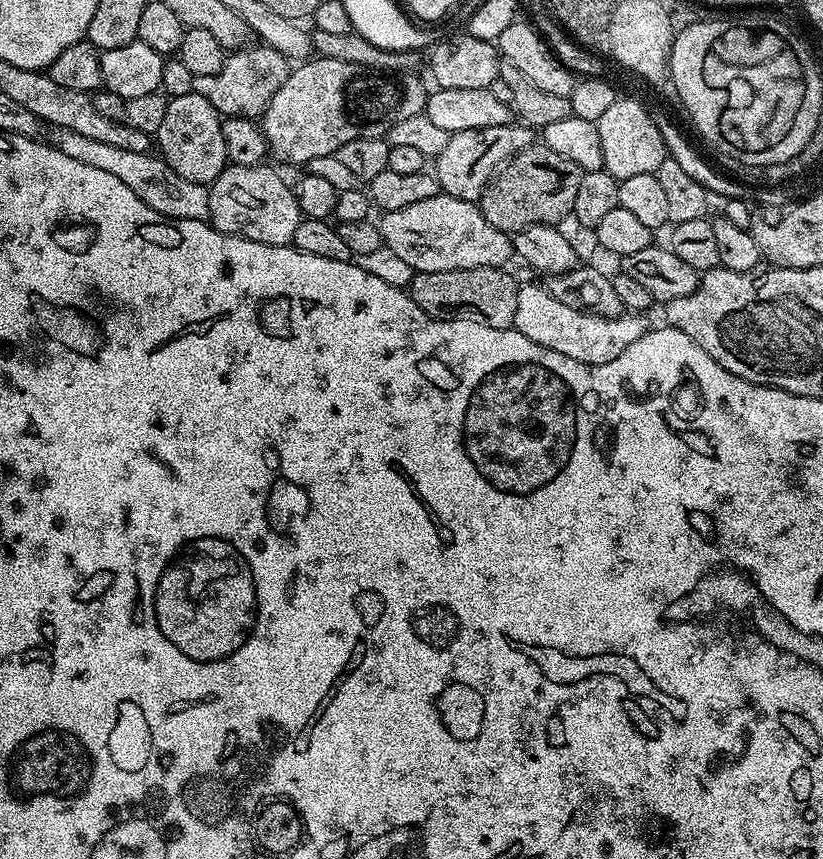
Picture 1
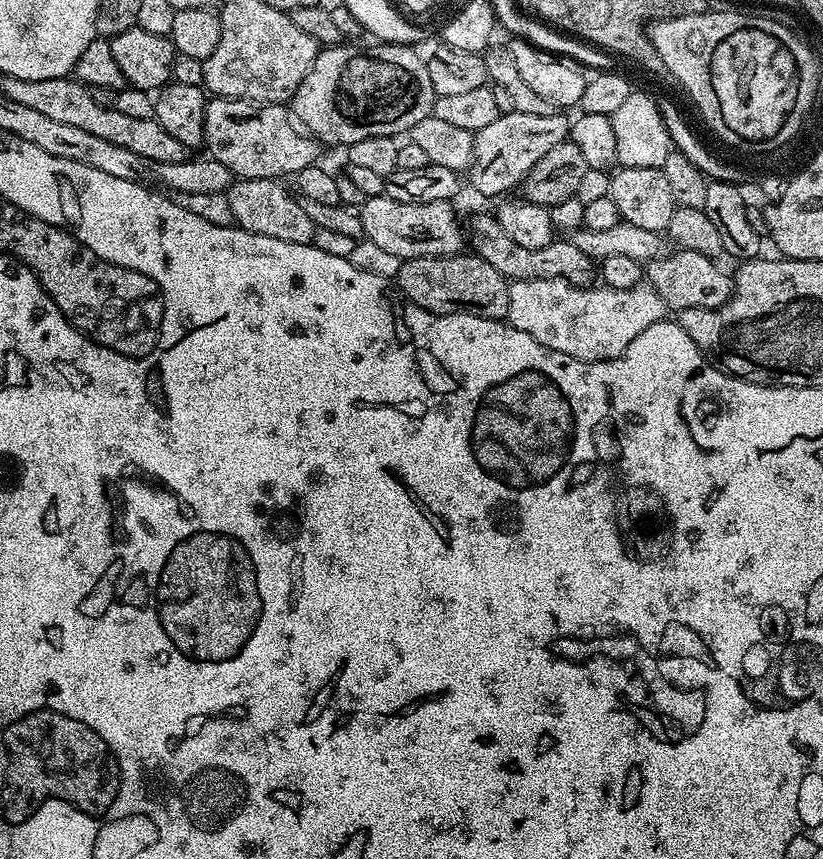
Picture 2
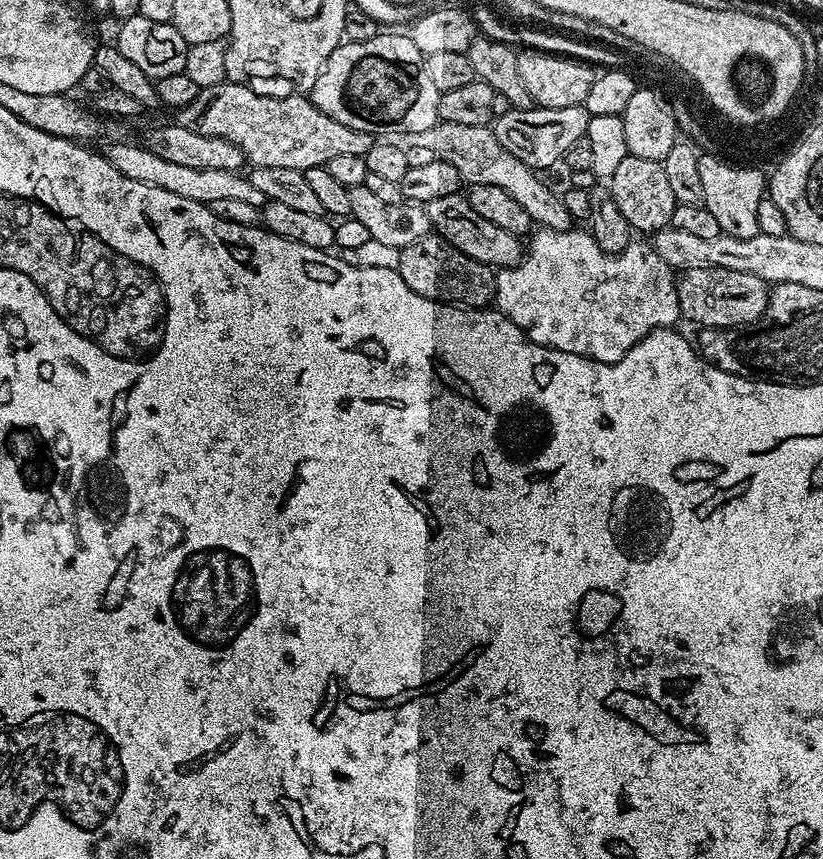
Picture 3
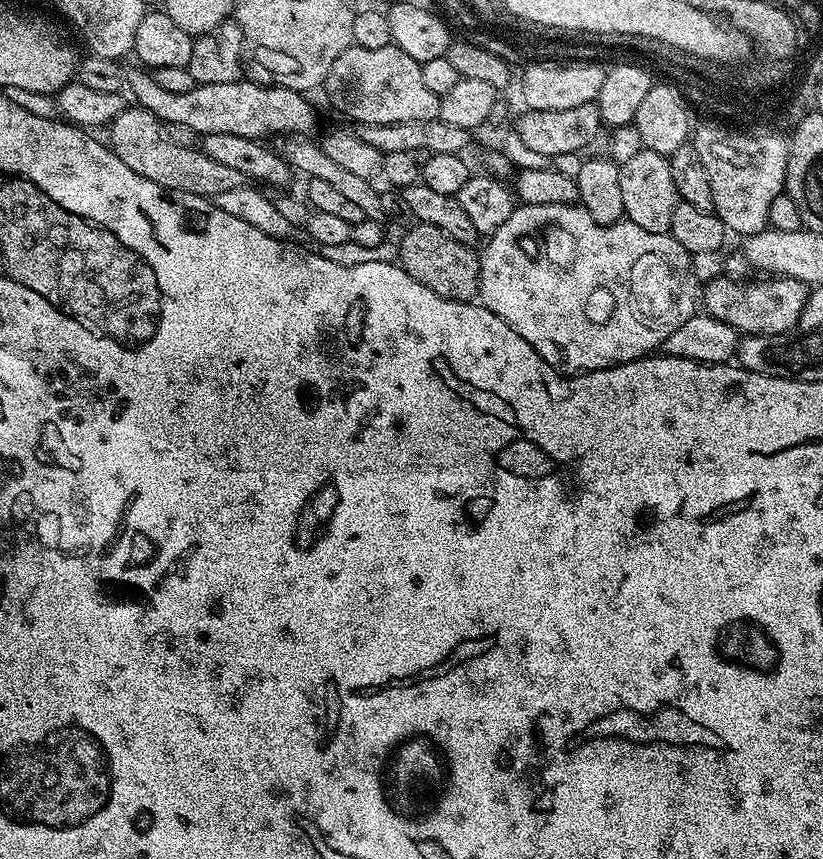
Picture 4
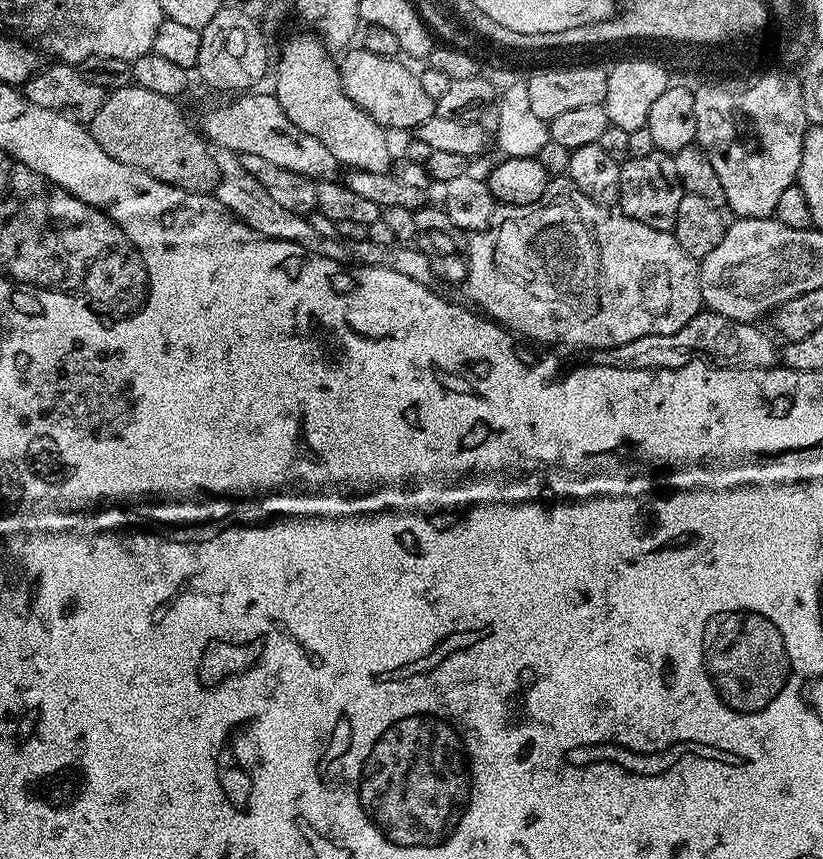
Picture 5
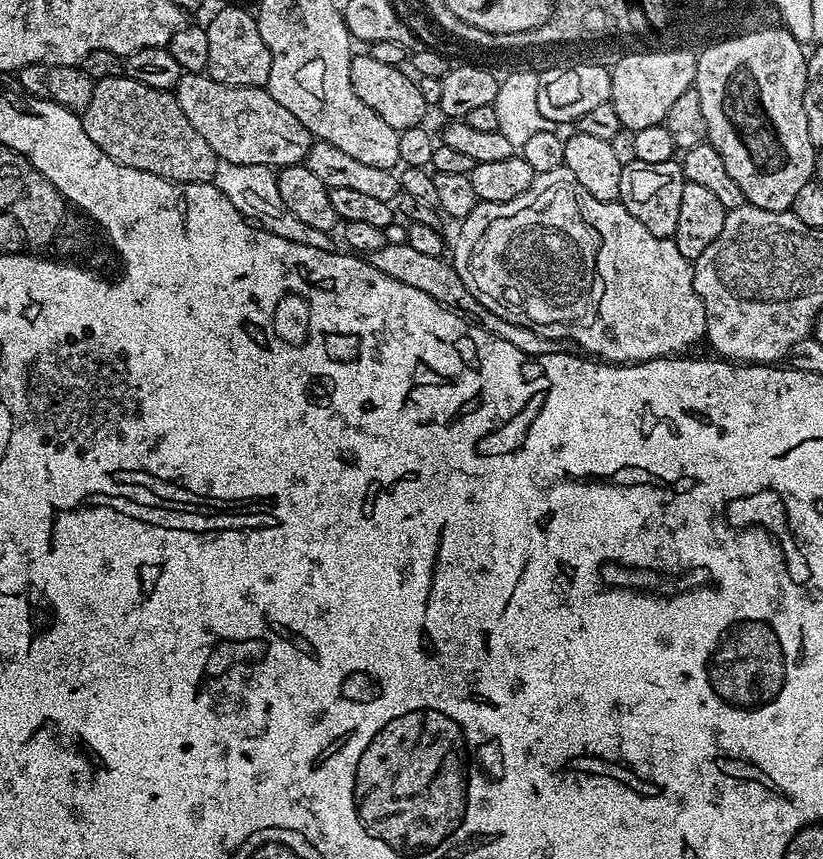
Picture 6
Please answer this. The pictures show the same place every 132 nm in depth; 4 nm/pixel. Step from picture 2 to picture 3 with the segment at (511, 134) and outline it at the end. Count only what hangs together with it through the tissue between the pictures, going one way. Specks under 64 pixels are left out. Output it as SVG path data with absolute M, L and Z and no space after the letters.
M578 104L565 108L509 107L507 111L501 111L494 120L498 142L506 150L510 150L514 158L518 158L533 170L552 168L559 160L561 163L567 157L569 146L585 139L588 134L588 111Z

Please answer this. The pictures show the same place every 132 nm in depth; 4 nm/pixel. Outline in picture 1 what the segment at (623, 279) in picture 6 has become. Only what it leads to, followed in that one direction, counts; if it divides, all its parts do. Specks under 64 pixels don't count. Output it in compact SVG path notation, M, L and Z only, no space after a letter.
M520 284L518 290L518 310L514 310L514 327L530 342L542 346L546 350L554 350L558 354L566 354L566 358L574 358L574 362L583 364L605 364L614 362L626 346L638 342L650 331L649 317L639 312L625 311L613 320L596 316L593 312L583 312L581 308L566 306L566 302L558 302L547 287L536 284Z

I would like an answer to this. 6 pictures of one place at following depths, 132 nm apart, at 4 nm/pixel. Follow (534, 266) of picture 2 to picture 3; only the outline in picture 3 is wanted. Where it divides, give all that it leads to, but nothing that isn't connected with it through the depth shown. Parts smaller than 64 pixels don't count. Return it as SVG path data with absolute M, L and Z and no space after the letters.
M460 192L446 194L442 198L434 198L426 207L431 231L450 242L462 254L488 264L493 270L513 268L524 259L526 248L521 237L502 230L502 226L494 226L490 218L482 218L482 214L478 214L478 210L470 206L467 195Z

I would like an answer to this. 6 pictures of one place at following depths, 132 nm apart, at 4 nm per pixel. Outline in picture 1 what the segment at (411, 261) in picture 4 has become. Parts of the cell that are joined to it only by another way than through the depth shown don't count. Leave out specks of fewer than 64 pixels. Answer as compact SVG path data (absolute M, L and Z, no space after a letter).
M504 268L474 270L438 270L417 272L412 277L412 301L436 320L473 320L495 328L514 325L514 310L518 310L518 280Z

